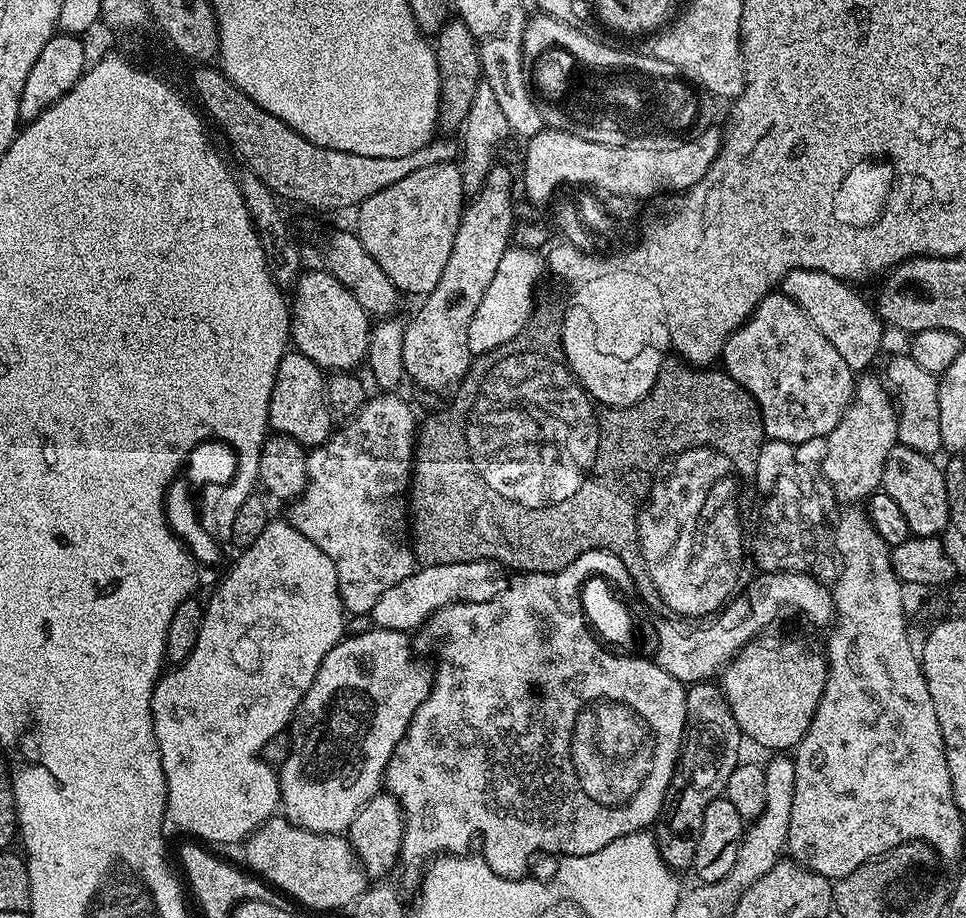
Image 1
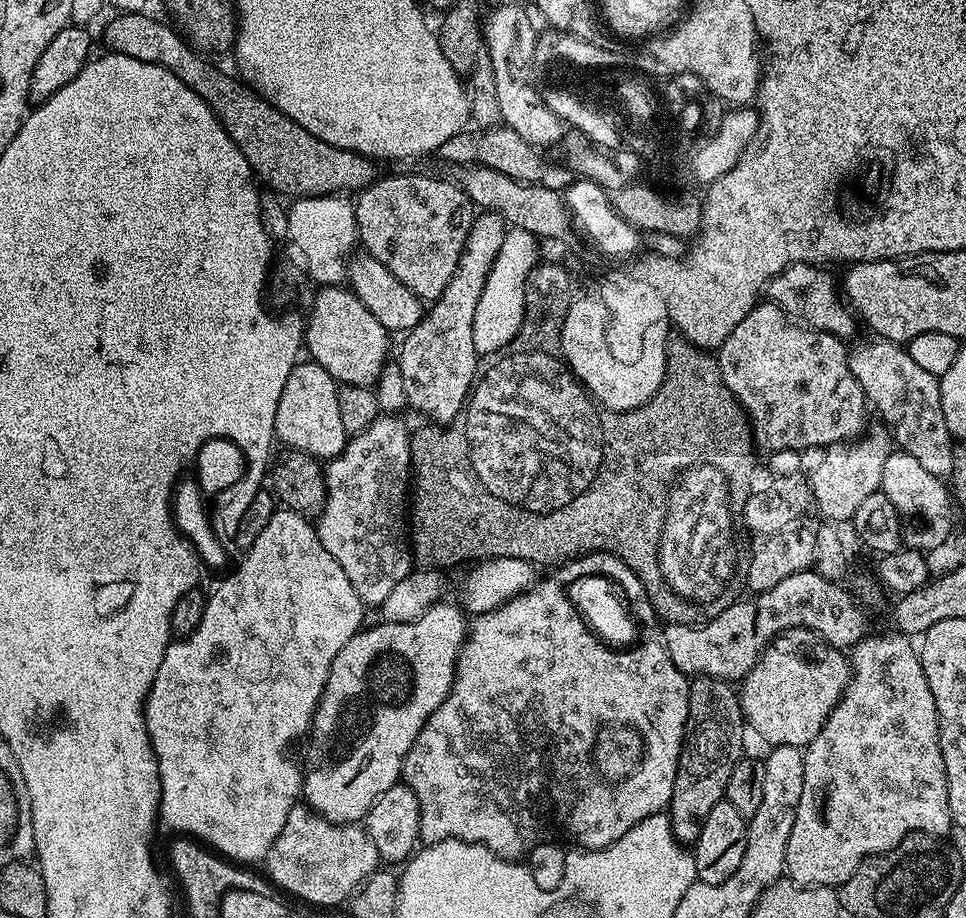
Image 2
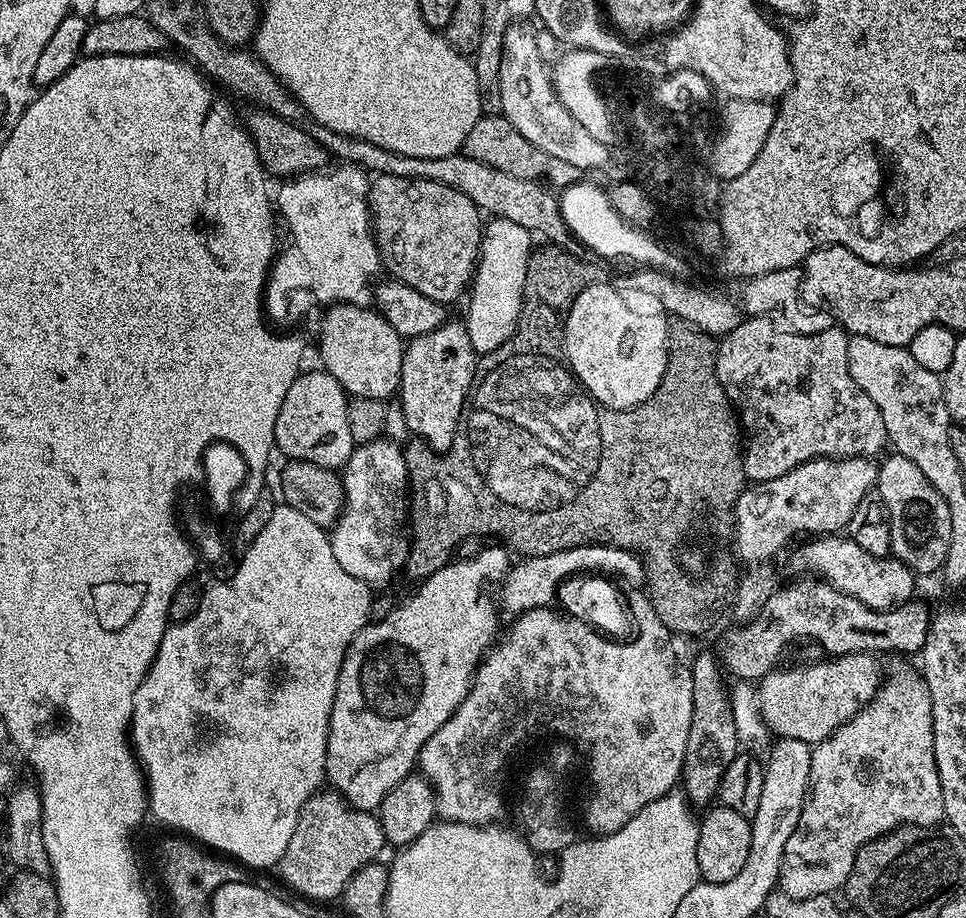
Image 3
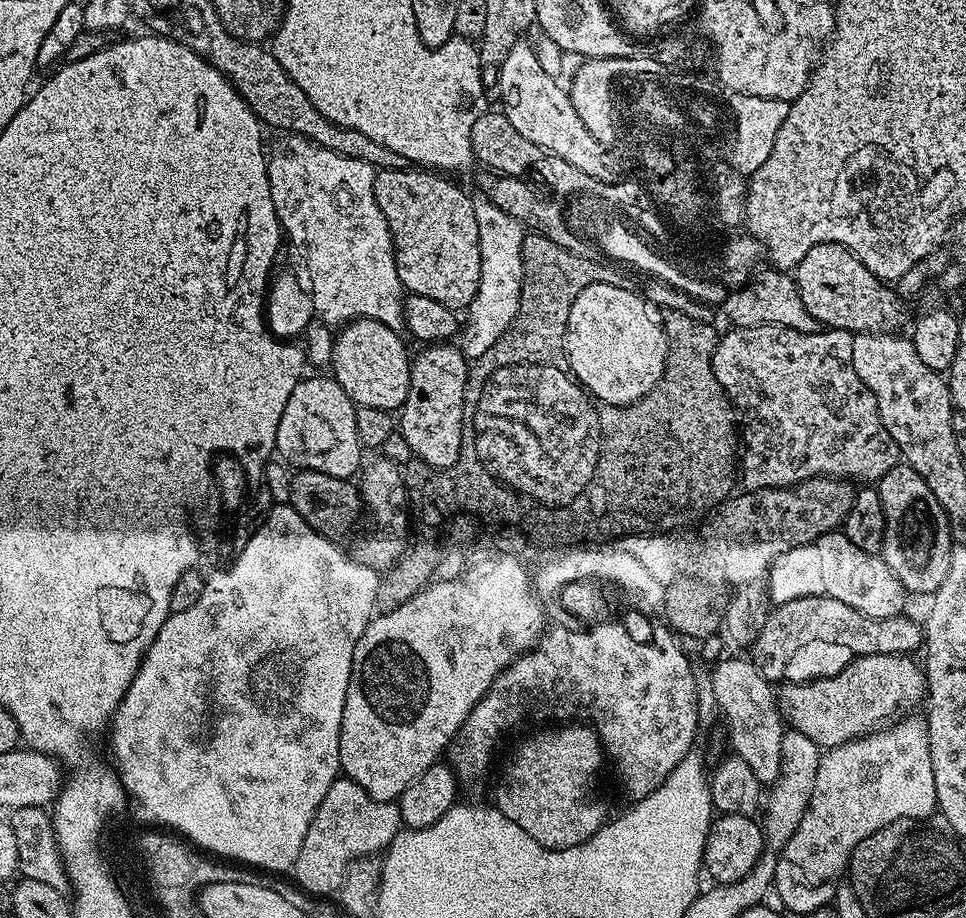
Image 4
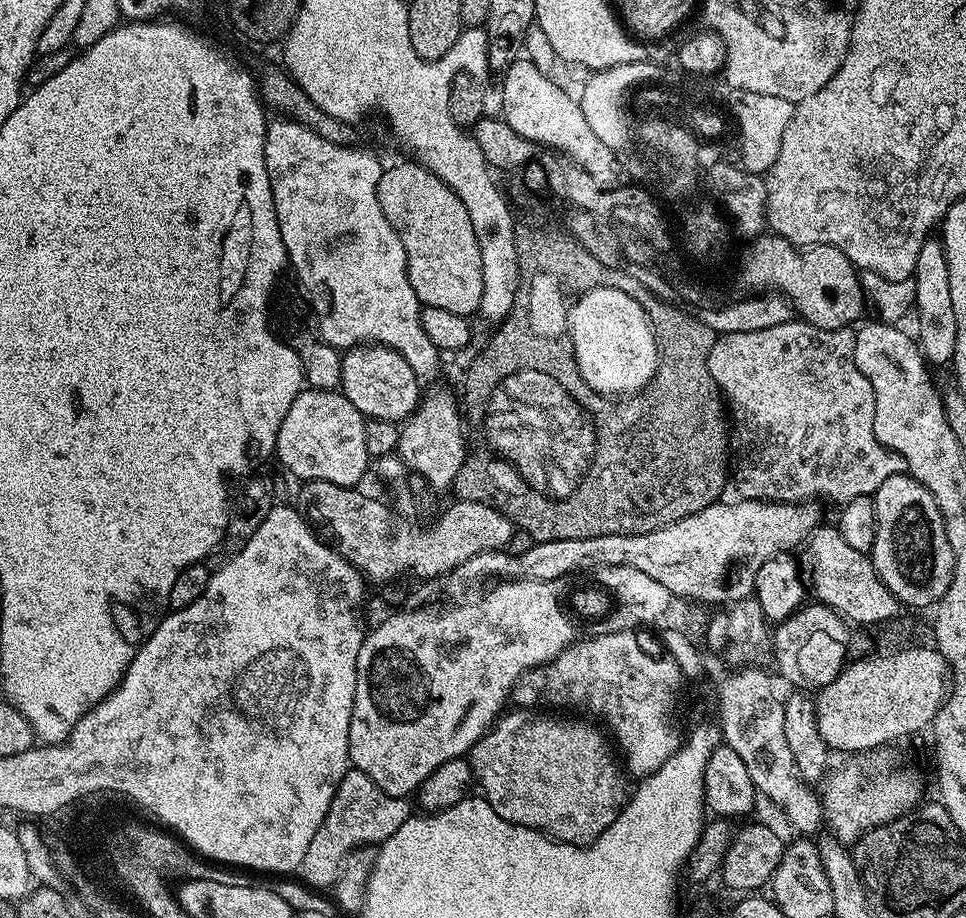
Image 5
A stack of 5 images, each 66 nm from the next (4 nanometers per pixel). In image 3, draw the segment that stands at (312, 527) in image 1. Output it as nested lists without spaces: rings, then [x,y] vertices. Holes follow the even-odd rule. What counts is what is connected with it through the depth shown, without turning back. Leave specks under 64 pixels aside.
[[[387,438],[366,442],[365,444],[357,444],[353,447],[348,461],[344,463],[342,479],[344,482],[344,508],[341,510],[340,517],[337,518],[336,523],[331,525],[330,528],[330,539],[332,542],[332,549],[334,550],[334,558],[338,558],[338,563],[342,565],[342,570],[346,570],[346,574],[354,574],[354,578],[358,578],[364,584],[369,586],[388,584],[395,578],[396,571],[400,572],[401,569],[405,567],[409,549],[410,532],[406,527],[409,523],[409,487],[404,448]]]

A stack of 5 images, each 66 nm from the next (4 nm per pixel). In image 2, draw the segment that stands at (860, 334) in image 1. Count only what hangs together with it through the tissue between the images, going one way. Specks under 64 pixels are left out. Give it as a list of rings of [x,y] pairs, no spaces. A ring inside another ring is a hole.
[[[794,263],[771,280],[764,291],[765,295],[771,303],[779,305],[787,315],[799,318],[807,327],[850,340],[856,332],[857,317],[841,298],[837,285],[835,288],[833,280],[824,271],[817,265]]]

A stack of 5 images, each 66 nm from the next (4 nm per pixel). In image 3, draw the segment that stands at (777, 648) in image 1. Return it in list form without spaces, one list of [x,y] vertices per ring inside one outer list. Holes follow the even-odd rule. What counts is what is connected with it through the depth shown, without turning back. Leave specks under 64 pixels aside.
[[[851,652],[848,656],[824,659],[828,660],[801,668],[777,666],[759,681],[761,716],[773,737],[794,738],[810,746],[821,744],[876,696],[882,683],[882,664],[880,668],[875,655]]]

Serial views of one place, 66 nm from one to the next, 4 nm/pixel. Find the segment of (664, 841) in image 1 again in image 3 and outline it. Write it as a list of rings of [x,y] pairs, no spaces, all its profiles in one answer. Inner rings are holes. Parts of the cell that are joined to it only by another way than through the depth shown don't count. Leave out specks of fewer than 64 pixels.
[[[710,650],[700,651],[690,667],[694,710],[691,714],[690,738],[686,738],[682,791],[688,797],[689,804],[708,806],[717,799],[724,768],[734,762],[741,746],[736,734],[730,692],[722,680],[723,671],[717,653],[715,656]]]

